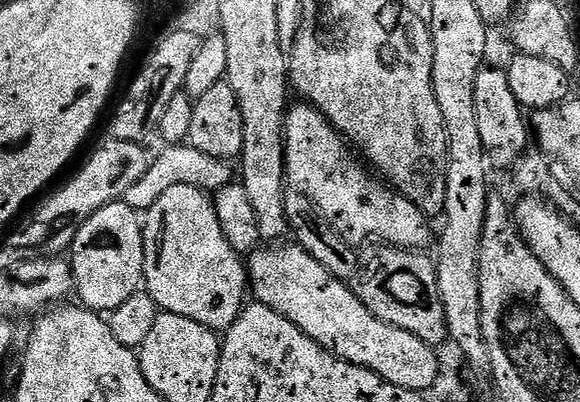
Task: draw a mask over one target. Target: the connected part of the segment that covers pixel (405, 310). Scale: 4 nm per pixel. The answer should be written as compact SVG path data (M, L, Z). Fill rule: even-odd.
M385 246L372 260L367 260L359 276L358 294L362 305L374 313L382 322L406 329L430 345L448 339L448 325L444 316L442 297L436 276L437 264L427 259L424 253L413 253L408 249Z

